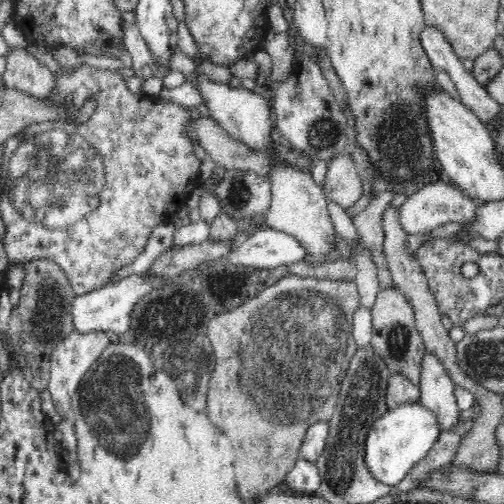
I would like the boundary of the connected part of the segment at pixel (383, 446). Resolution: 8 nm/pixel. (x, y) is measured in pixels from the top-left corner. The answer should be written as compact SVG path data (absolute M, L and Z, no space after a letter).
M419 400L402 402L392 409L387 409L368 431L365 442L368 468L380 482L390 485L395 490L396 485L410 469L434 448L441 432L435 412Z

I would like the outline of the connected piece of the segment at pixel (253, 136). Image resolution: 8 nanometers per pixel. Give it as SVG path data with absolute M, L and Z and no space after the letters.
M174 46L174 48L170 50L170 60L168 60L168 64L166 64L166 70L167 72L176 70L176 72L184 74L186 81L190 81L190 83L194 83L194 85L198 87L198 91L200 91L203 100L205 100L206 106L210 109L210 117L214 119L222 129L228 132L230 136L244 141L252 148L259 148L259 150L264 150L264 146L268 146L270 142L274 141L274 139L271 138L272 133L275 132L274 124L270 119L272 105L269 101L264 99L262 95L258 95L254 93L254 91L247 90L241 86L231 88L229 84L208 80L202 71L198 74L196 61L192 58L188 58L177 46Z

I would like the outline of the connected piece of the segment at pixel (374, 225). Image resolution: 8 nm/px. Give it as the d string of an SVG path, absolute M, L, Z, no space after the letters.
M386 190L373 198L369 205L353 219L359 238L369 246L371 256L377 266L377 273L381 288L392 288L393 280L386 264L383 253L384 231L382 228L382 212L392 202L394 192Z

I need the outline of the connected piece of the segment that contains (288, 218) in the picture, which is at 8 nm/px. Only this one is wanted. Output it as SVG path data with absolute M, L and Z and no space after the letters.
M274 167L268 178L271 182L271 203L264 213L266 227L296 236L309 252L306 261L318 265L331 260L330 240L334 236L334 226L326 208L324 192L312 179L311 173L294 167Z

